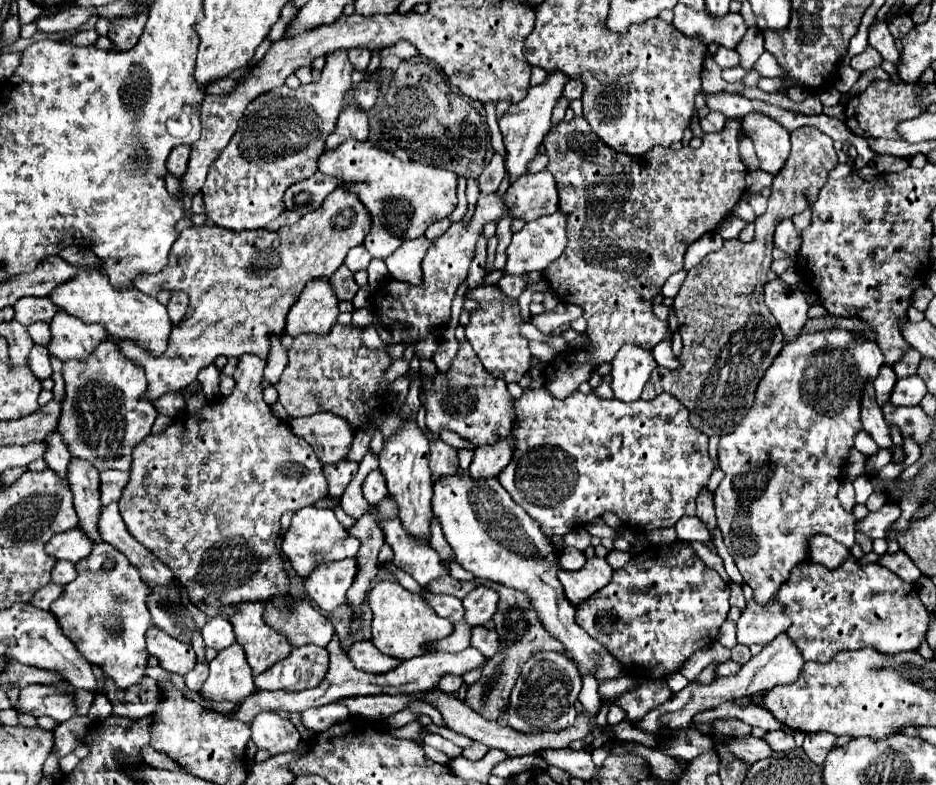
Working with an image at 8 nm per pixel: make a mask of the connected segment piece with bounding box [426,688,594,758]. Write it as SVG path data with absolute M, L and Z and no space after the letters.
M430 690L432 694L428 694L428 702L434 702L434 706L440 710L440 714L444 716L448 728L452 728L454 732L458 734L464 734L472 740L478 740L490 748L498 748L502 752L506 752L508 758L516 758L516 756L526 756L526 754L536 754L536 752L542 752L542 750L548 750L548 748L568 748L574 740L584 740L592 726L594 726L594 716L590 716L588 712L582 712L578 714L574 726L570 726L568 730L560 730L560 732L538 732L538 734L524 734L524 732L518 732L518 730L512 730L510 726L502 726L498 722L492 722L492 720L486 720L482 718L480 714L476 714L472 708L468 708L462 700L458 700L456 696L452 694L446 694L446 692L440 692L440 690Z

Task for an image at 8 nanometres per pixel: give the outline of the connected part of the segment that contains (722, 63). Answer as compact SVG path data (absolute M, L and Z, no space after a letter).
M718 48L716 54L714 54L714 60L718 62L720 68L732 68L732 66L738 66L740 62L740 56L736 50L730 50L730 48Z

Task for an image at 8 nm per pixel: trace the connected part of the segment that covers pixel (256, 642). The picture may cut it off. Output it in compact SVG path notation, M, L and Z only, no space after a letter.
M262 602L240 604L228 620L234 626L236 642L242 646L254 676L284 660L292 650L288 638L266 624Z

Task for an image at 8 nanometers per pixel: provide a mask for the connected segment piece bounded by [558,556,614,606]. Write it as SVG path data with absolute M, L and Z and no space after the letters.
M594 556L578 572L558 570L558 578L562 582L564 596L568 598L568 602L572 602L572 606L578 606L580 602L596 594L600 588L604 588L610 582L612 572L614 570L608 566L604 558Z

